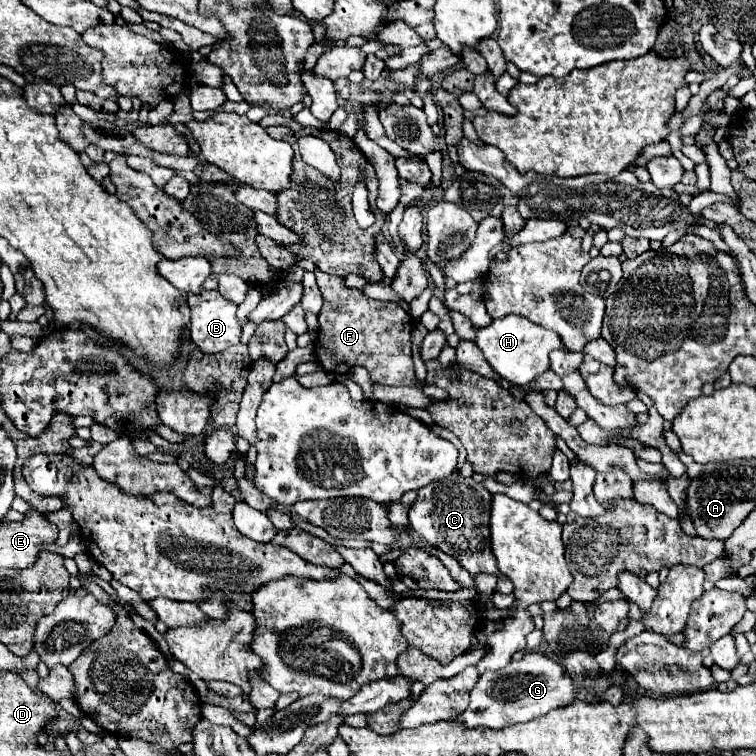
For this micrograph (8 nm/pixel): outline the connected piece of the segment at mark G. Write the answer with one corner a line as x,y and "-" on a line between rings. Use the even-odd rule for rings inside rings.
527,653
523,661
513,663
505,671
485,671
477,685
471,689
469,707
461,713
465,727
491,727
503,729
513,723
525,723
537,715
545,715
551,709
565,707
577,697
573,681
563,665
547,659
541,653

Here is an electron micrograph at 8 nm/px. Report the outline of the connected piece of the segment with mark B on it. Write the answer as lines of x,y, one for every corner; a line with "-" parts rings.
203,290
199,295
191,294
187,298
187,304
191,307
191,341
205,353
217,353
229,347
239,345
241,339
242,326
235,313
237,313
237,305
229,303
227,299
221,299
221,295
217,290

